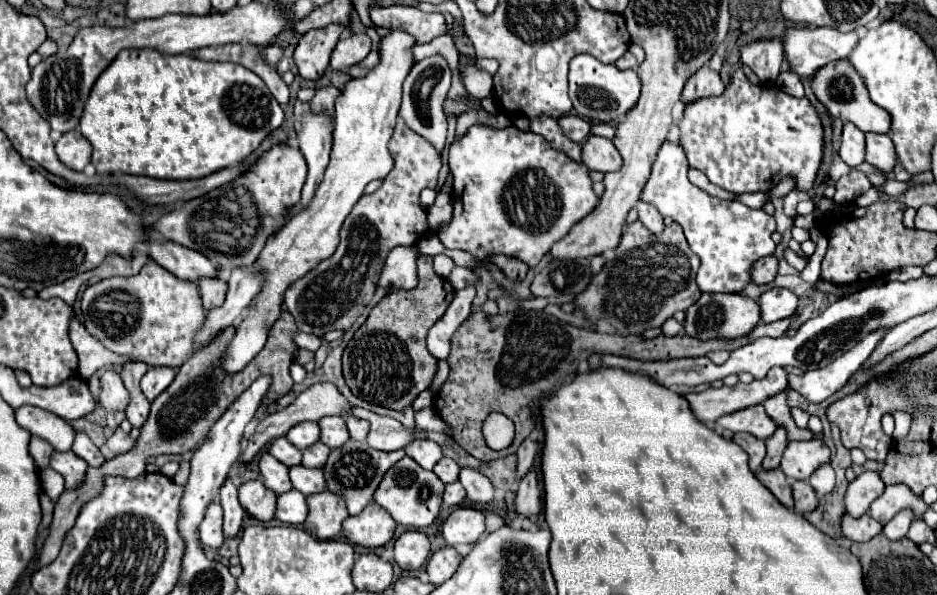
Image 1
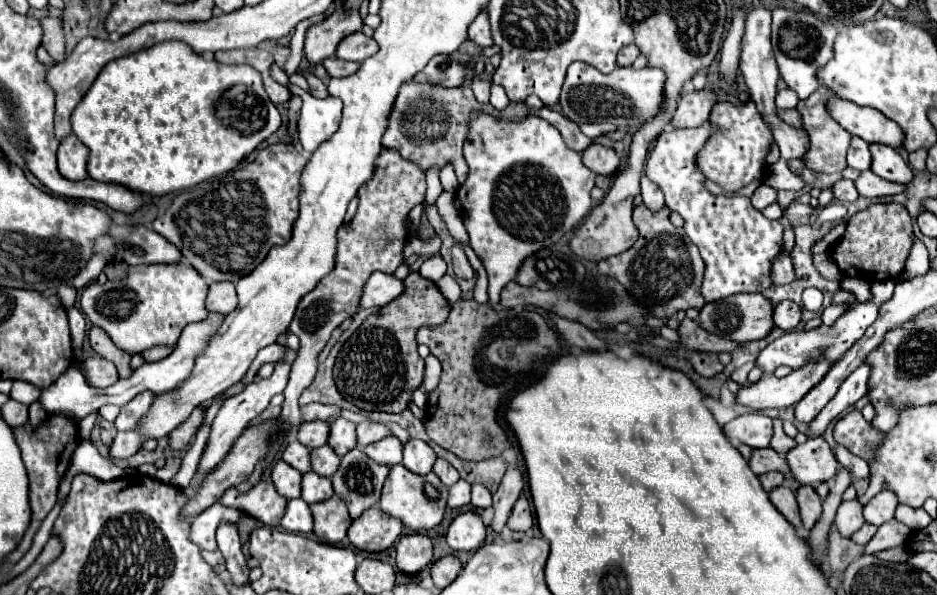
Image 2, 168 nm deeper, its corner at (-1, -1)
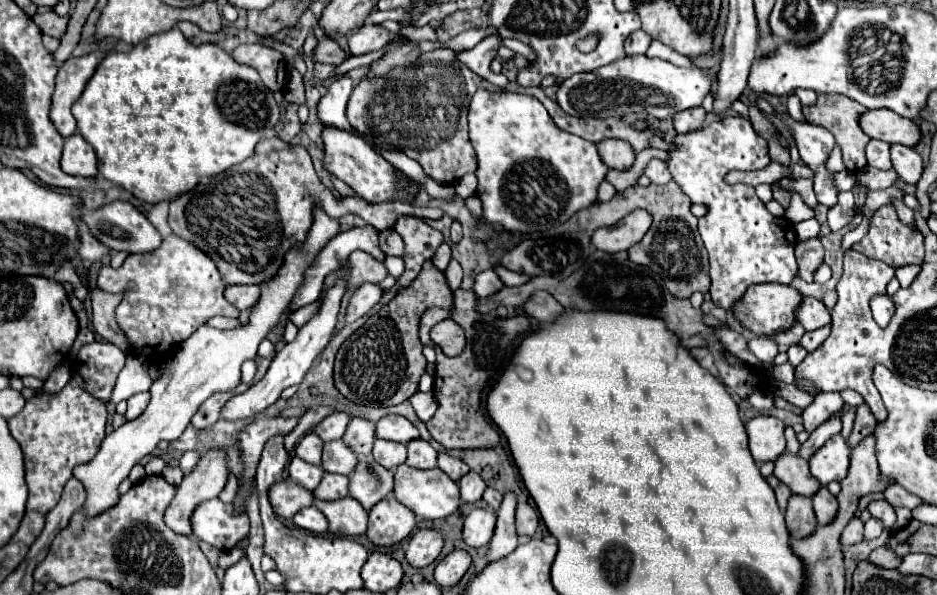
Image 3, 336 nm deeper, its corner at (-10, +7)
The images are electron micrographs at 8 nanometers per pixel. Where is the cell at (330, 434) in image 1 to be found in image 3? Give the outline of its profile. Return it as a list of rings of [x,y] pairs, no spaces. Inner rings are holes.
[[[351,418],[343,442],[361,458],[371,456],[373,442],[375,442],[375,424],[365,418]]]

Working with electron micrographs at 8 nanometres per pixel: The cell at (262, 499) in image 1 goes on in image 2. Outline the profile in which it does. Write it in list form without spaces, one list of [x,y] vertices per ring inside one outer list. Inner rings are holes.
[[[258,482],[248,492],[228,488],[222,494],[220,502],[260,520],[266,526],[278,526],[280,514],[284,514],[284,506],[288,500],[276,492],[272,482]]]

